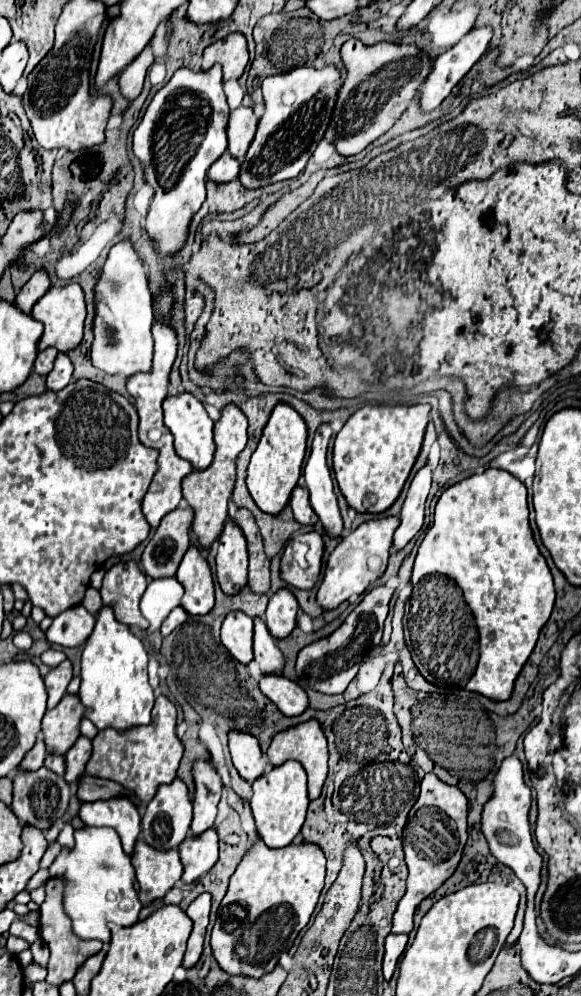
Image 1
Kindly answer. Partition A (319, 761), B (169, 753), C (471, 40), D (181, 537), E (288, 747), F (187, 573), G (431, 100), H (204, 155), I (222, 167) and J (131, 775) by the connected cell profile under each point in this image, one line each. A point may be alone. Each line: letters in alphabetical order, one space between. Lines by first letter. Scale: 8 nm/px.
A E
B J
C G
D
F
H
I

